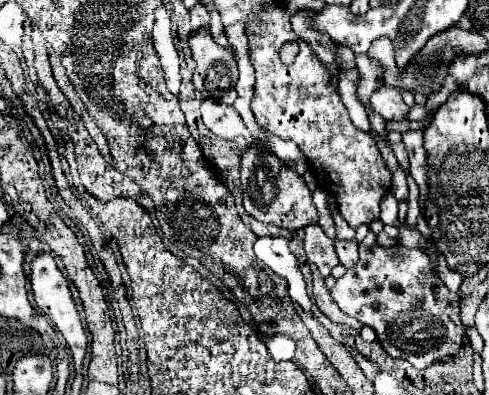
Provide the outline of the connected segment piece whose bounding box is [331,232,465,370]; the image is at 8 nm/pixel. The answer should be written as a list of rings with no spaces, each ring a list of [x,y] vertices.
[[[369,232],[367,238],[359,242],[359,262],[337,280],[331,296],[345,314],[377,332],[389,356],[407,360],[417,370],[445,356],[453,356],[463,344],[465,326],[459,319],[459,296],[431,272],[429,256],[417,248],[381,248],[375,242],[375,234]]]

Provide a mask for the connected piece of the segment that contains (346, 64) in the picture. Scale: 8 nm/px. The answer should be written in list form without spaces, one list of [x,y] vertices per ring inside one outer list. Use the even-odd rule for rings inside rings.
[[[341,46],[337,50],[337,62],[339,62],[339,68],[341,70],[347,70],[347,68],[355,68],[355,54],[351,48],[347,46]]]

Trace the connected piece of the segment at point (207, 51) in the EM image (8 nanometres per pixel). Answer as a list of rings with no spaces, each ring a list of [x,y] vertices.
[[[207,26],[199,28],[189,36],[191,54],[196,62],[193,86],[205,98],[215,102],[233,104],[237,98],[237,62],[235,58],[213,42]]]

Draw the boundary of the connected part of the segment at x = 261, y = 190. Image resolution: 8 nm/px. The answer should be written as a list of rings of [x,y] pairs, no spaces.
[[[255,140],[247,150],[243,150],[239,166],[243,206],[249,216],[287,230],[299,230],[307,224],[317,222],[317,210],[311,200],[309,186],[293,168],[289,168],[269,150],[267,140]]]

